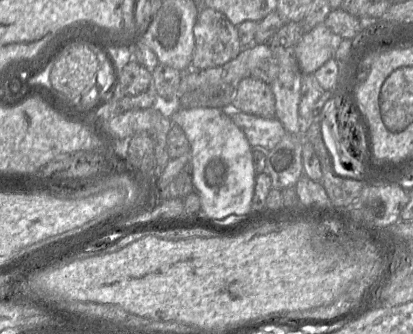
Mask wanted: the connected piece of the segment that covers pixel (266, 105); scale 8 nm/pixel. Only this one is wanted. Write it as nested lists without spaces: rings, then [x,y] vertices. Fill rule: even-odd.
[[[254,77],[242,79],[236,86],[230,110],[265,119],[275,118],[275,98],[270,85]]]

